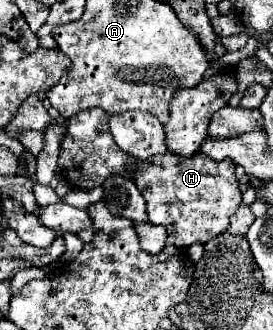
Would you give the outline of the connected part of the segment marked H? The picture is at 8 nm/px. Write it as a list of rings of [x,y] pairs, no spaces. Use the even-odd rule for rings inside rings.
[[[173,153],[167,155],[155,155],[155,159],[143,161],[143,173],[135,175],[133,179],[143,193],[147,201],[147,215],[149,223],[167,227],[167,245],[187,249],[193,243],[207,243],[221,235],[229,227],[229,217],[237,211],[241,205],[241,191],[239,191],[239,179],[235,175],[235,163],[233,161],[215,161],[203,153],[193,157],[179,157]]]

